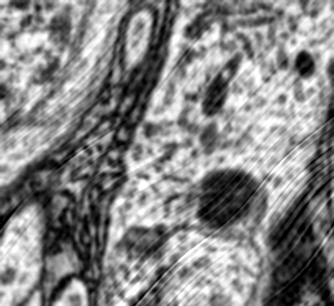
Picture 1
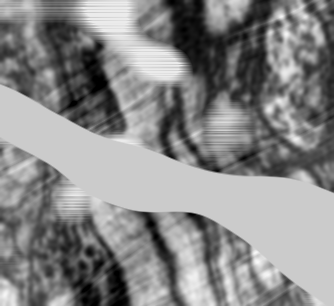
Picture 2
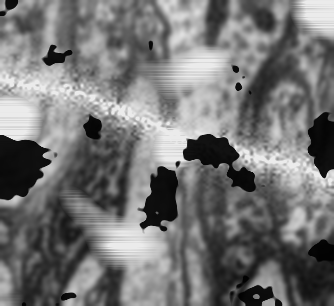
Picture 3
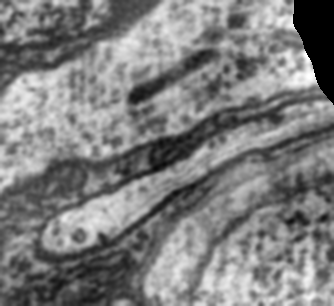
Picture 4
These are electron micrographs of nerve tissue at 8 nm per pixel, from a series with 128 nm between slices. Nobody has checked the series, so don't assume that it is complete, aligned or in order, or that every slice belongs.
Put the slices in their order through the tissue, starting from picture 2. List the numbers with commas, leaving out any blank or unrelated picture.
2, 3, 4, 1

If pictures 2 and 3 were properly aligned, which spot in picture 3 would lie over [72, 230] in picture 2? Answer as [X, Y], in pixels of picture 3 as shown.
[85, 225]

